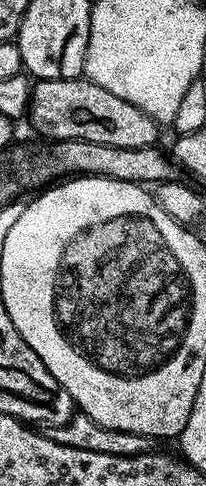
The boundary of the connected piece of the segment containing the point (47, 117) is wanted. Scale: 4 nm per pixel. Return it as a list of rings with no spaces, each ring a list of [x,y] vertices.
[[[87,77],[79,79],[36,79],[32,85],[32,99],[28,102],[27,118],[32,119],[32,127],[48,141],[77,139],[78,141],[94,141],[98,145],[114,145],[122,149],[142,149],[157,146],[161,124],[151,119],[138,105],[130,105],[130,101],[122,101],[122,97],[114,97],[110,89],[102,89]]]

